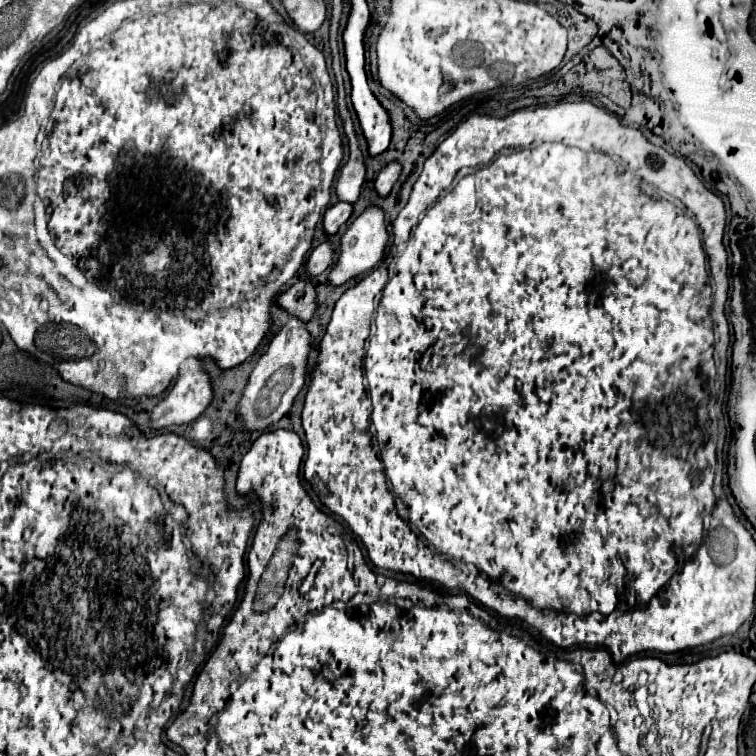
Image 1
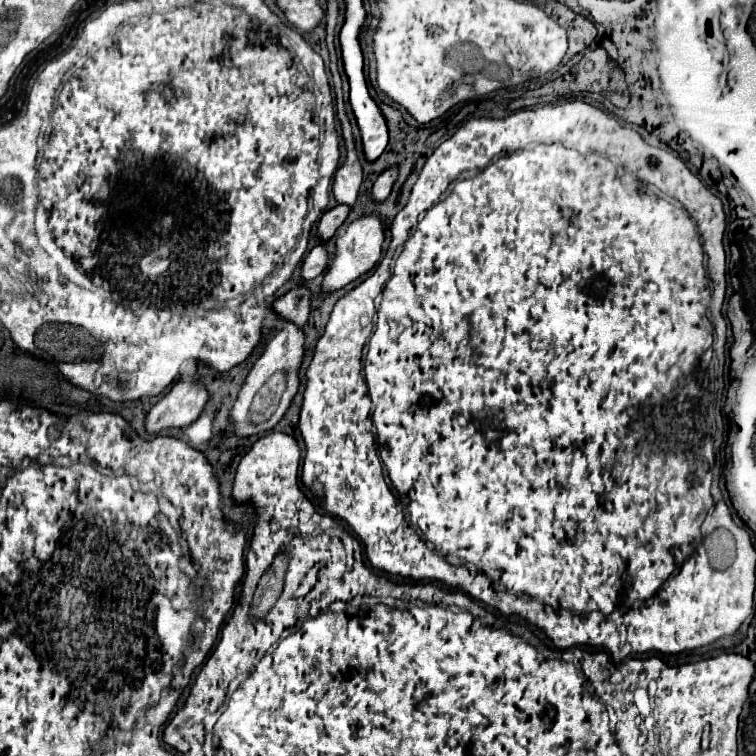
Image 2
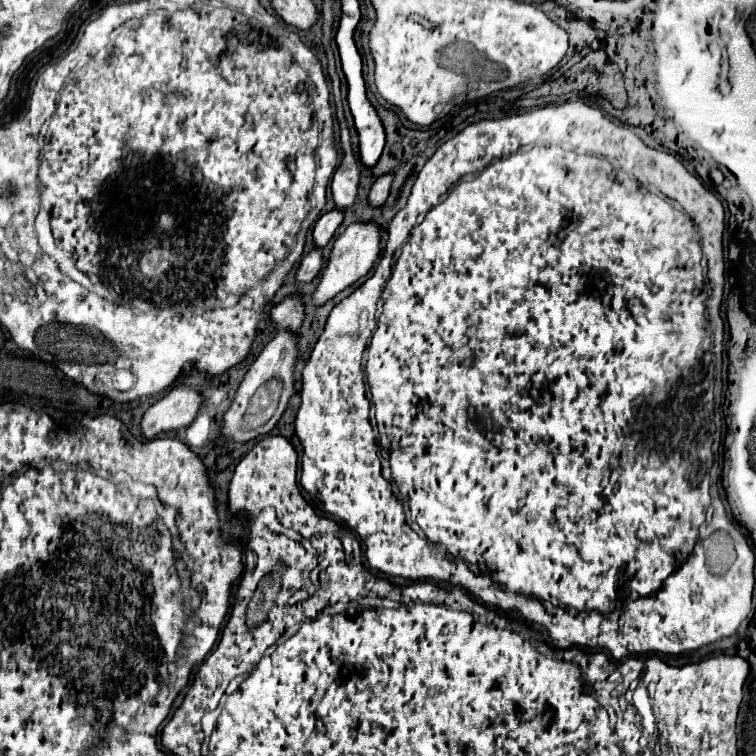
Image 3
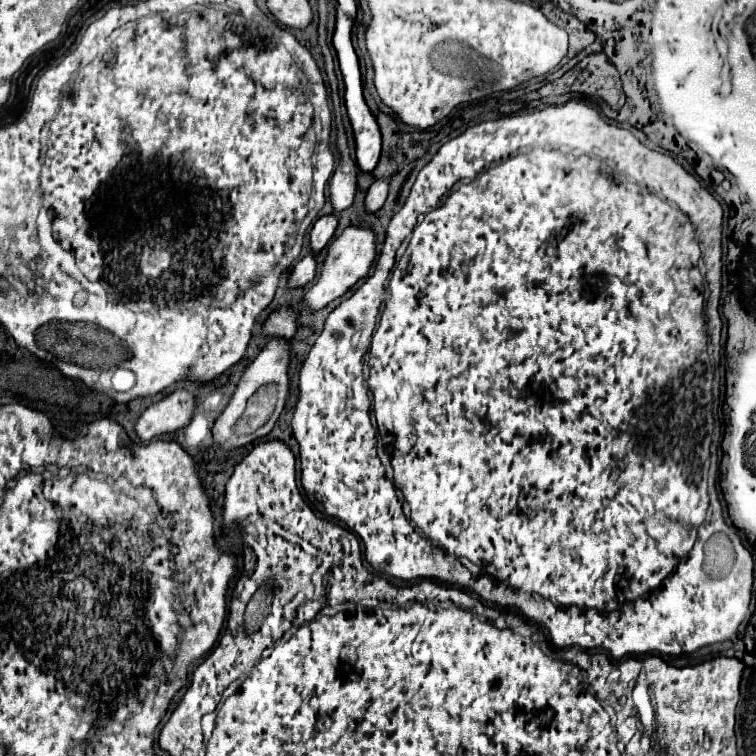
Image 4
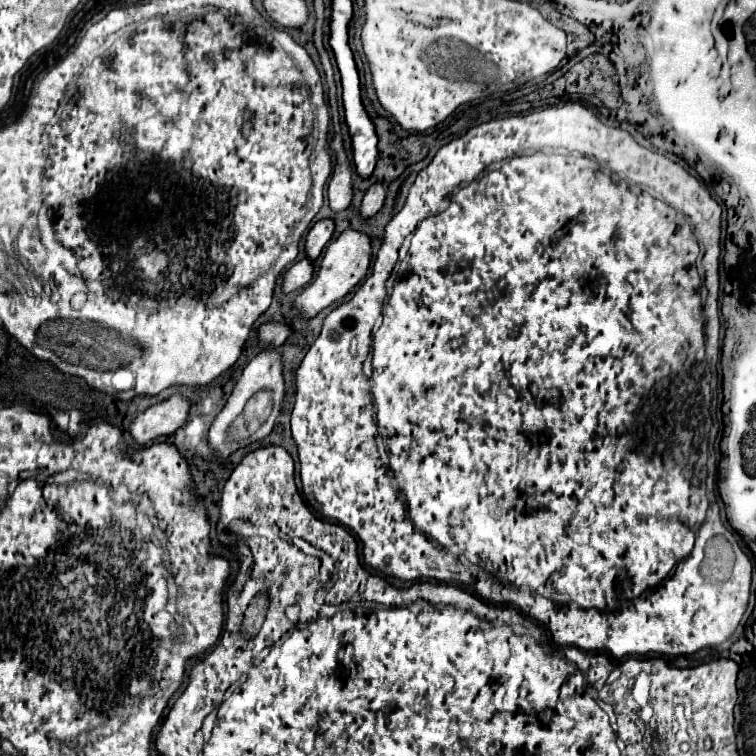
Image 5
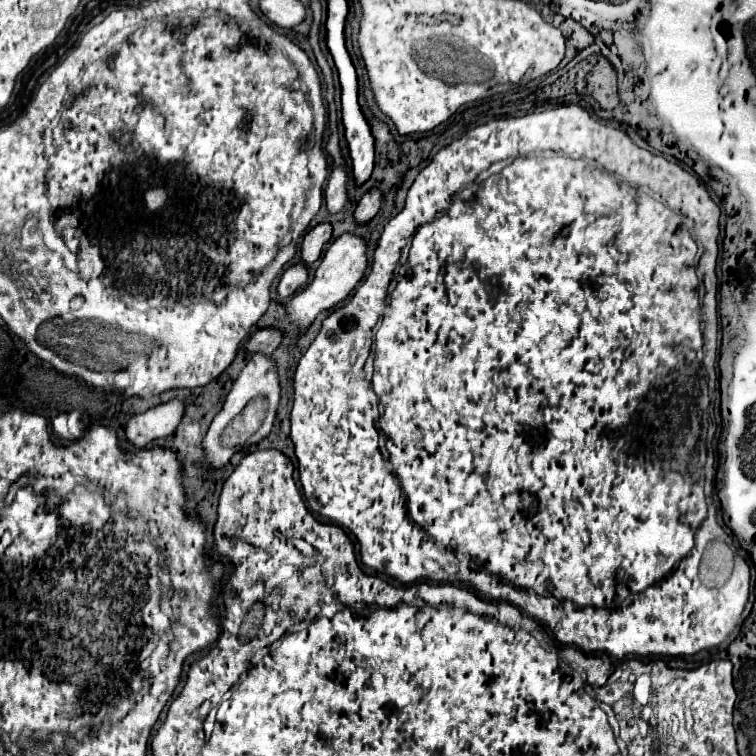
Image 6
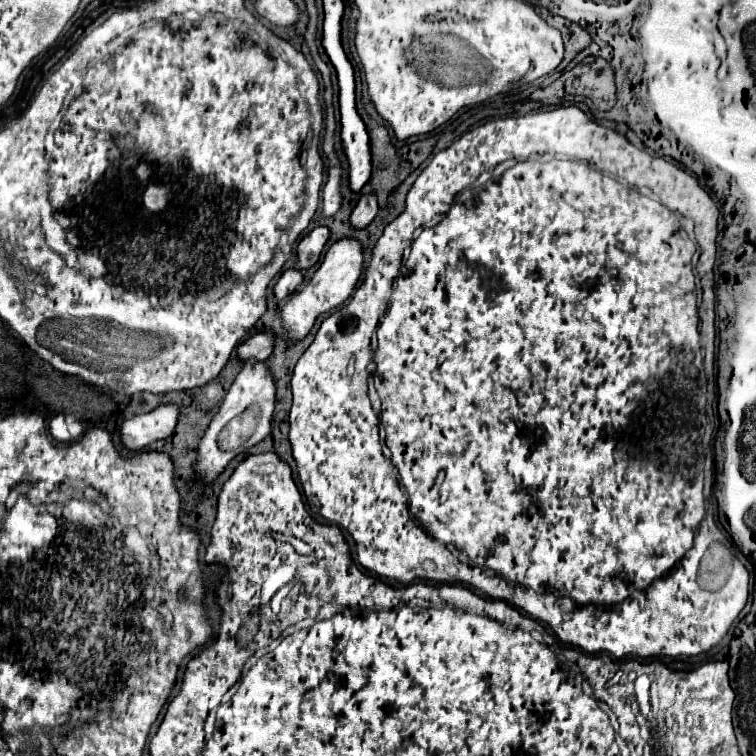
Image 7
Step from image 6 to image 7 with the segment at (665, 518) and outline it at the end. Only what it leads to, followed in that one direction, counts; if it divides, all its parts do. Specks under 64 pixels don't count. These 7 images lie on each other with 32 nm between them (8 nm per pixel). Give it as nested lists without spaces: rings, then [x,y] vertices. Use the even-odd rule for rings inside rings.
[[[563,106],[563,107],[559,107],[559,108],[556,108],[556,110],[548,110],[548,112],[538,112],[538,113],[535,113],[535,112],[533,112],[533,113],[528,113],[528,114],[526,114],[526,115],[524,115],[524,116],[520,116],[520,117],[511,117],[511,116],[508,116],[508,117],[498,117],[498,118],[495,118],[495,119],[491,119],[491,120],[490,120],[490,122],[486,122],[486,124],[482,124],[482,126],[480,126],[480,128],[478,128],[478,130],[472,130],[472,132],[470,132],[470,134],[472,134],[472,136],[464,136],[464,138],[460,138],[460,140],[456,140],[456,142],[454,142],[454,144],[452,144],[452,146],[450,146],[450,148],[446,148],[446,150],[442,150],[442,152],[438,152],[438,154],[436,154],[436,156],[434,156],[434,158],[432,158],[432,162],[430,162],[430,164],[428,164],[428,166],[426,166],[426,168],[424,168],[424,172],[422,172],[422,174],[420,174],[420,176],[418,176],[418,178],[416,178],[416,182],[414,182],[414,186],[412,186],[412,188],[410,188],[410,192],[408,192],[408,198],[406,198],[406,210],[404,210],[404,212],[402,212],[402,214],[400,214],[400,216],[398,216],[398,218],[396,218],[396,220],[394,220],[394,222],[390,222],[390,224],[388,224],[388,226],[386,226],[386,228],[384,228],[384,234],[382,234],[382,236],[380,236],[380,240],[378,240],[378,242],[376,242],[376,246],[374,246],[374,248],[372,248],[372,258],[370,258],[370,264],[368,264],[368,266],[366,266],[366,274],[364,274],[364,278],[362,278],[362,282],[360,282],[360,286],[358,286],[358,288],[356,288],[356,292],[354,292],[354,298],[352,298],[352,300],[348,300],[348,304],[346,304],[346,306],[344,306],[344,308],[342,308],[342,310],[340,310],[340,312],[336,312],[336,314],[330,314],[330,316],[328,316],[328,318],[326,318],[326,320],[324,320],[324,322],[322,322],[322,326],[320,326],[320,330],[318,330],[318,334],[316,334],[316,338],[314,338],[314,342],[312,342],[312,346],[310,346],[310,348],[308,348],[308,350],[306,350],[306,352],[304,352],[304,354],[302,354],[302,358],[300,358],[300,360],[298,360],[298,364],[296,364],[296,368],[294,368],[294,372],[292,372],[292,380],[290,380],[290,386],[292,386],[292,396],[294,396],[294,402],[292,402],[292,408],[290,408],[290,414],[288,414],[288,422],[290,422],[290,434],[288,434],[288,440],[290,440],[290,448],[292,448],[292,456],[294,456],[294,460],[296,460],[296,468],[298,468],[298,478],[300,478],[300,484],[302,484],[302,490],[304,490],[304,494],[306,494],[306,498],[312,498],[312,496],[316,496],[316,500],[318,500],[318,504],[320,504],[320,516],[322,516],[322,518],[324,518],[324,520],[328,520],[328,522],[332,522],[332,524],[336,524],[336,526],[340,526],[340,528],[344,528],[344,530],[346,530],[346,532],[348,532],[348,534],[350,534],[350,536],[352,536],[352,540],[354,540],[354,544],[356,544],[356,560],[358,560],[358,564],[360,564],[360,566],[364,566],[364,568],[368,568],[368,570],[374,570],[374,572],[376,572],[376,574],[380,574],[380,576],[384,576],[384,578],[392,578],[392,580],[396,580],[396,582],[402,582],[402,584],[408,584],[408,582],[412,582],[412,580],[422,580],[422,578],[426,578],[426,580],[432,580],[432,572],[428,572],[428,570],[434,570],[434,566],[438,566],[438,580],[440,580],[440,582],[442,582],[442,584],[470,584],[470,586],[472,586],[472,588],[476,588],[476,590],[480,590],[480,592],[484,592],[484,594],[486,594],[486,596],[490,596],[490,598],[496,598],[496,600],[504,600],[504,602],[508,602],[508,604],[512,604],[512,606],[514,606],[514,608],[518,608],[518,610],[524,610],[524,612],[526,612],[526,614],[530,614],[530,618],[534,618],[534,620],[538,620],[538,622],[542,622],[542,624],[546,624],[546,626],[550,626],[550,628],[552,628],[552,630],[554,630],[554,634],[556,634],[556,636],[558,636],[558,638],[560,638],[560,640],[562,640],[562,642],[564,642],[564,644],[572,644],[572,646],[578,646],[578,648],[580,648],[580,650],[584,650],[584,652],[590,652],[590,654],[594,654],[594,652],[608,652],[608,654],[610,654],[610,656],[614,656],[614,658],[622,658],[622,656],[628,656],[628,654],[634,654],[634,656],[640,656],[640,658],[652,658],[652,656],[670,656],[670,658],[676,658],[676,656],[696,656],[696,654],[700,654],[700,652],[708,652],[708,650],[710,650],[710,648],[712,648],[712,646],[716,646],[716,644],[718,644],[718,642],[720,642],[720,640],[722,640],[722,638],[724,638],[724,634],[726,634],[726,632],[728,632],[728,630],[732,630],[732,628],[734,628],[734,626],[736,626],[736,624],[738,624],[738,622],[740,622],[740,612],[742,612],[742,608],[744,608],[744,606],[746,606],[746,600],[748,600],[748,570],[746,570],[746,568],[744,568],[744,564],[742,564],[742,562],[740,562],[740,560],[736,560],[736,564],[734,564],[734,572],[732,572],[732,576],[730,576],[730,578],[728,578],[728,584],[724,584],[724,588],[720,588],[720,592],[702,592],[702,588],[700,588],[700,586],[698,586],[698,582],[696,582],[696,564],[698,564],[698,560],[700,560],[700,556],[702,556],[702,554],[704,554],[704,548],[708,548],[708,544],[712,544],[712,540],[724,540],[724,534],[722,534],[722,532],[720,532],[720,530],[718,530],[718,526],[716,526],[716,524],[714,524],[714,510],[712,510],[712,506],[708,506],[708,512],[706,512],[706,518],[704,518],[704,496],[702,496],[702,482],[704,482],[704,472],[702,472],[702,466],[704,466],[704,448],[702,448],[702,442],[700,442],[700,438],[702,438],[702,428],[704,428],[704,424],[706,424],[706,410],[704,410],[704,406],[706,406],[706,374],[704,374],[704,366],[706,366],[706,368],[712,368],[712,364],[714,364],[714,316],[716,316],[716,314],[714,314],[714,274],[712,274],[712,268],[714,268],[714,260],[716,260],[716,234],[718,234],[718,208],[716,208],[716,204],[714,204],[714,202],[712,202],[712,198],[710,198],[710,196],[708,196],[708,192],[707,192],[707,191],[706,191],[706,190],[705,190],[705,188],[703,188],[703,187],[702,187],[702,186],[701,186],[701,185],[700,185],[700,184],[699,184],[699,182],[698,182],[698,180],[697,180],[697,178],[696,178],[696,177],[695,177],[695,176],[693,176],[693,175],[691,175],[691,174],[686,174],[686,172],[684,172],[684,170],[680,170],[680,168],[676,168],[676,166],[674,166],[674,164],[670,164],[670,162],[666,162],[666,160],[662,160],[662,158],[652,158],[652,156],[650,156],[650,154],[648,154],[648,152],[644,152],[644,150],[638,150],[638,148],[636,148],[636,146],[632,146],[632,144],[630,144],[630,142],[628,142],[628,140],[626,140],[626,138],[624,138],[624,136],[620,136],[620,134],[618,134],[618,132],[614,132],[614,130],[612,130],[612,128],[600,128],[600,126],[598,126],[598,124],[596,124],[596,122],[592,122],[592,118],[588,118],[588,116],[586,116],[586,114],[584,114],[584,112],[582,112],[582,110],[580,110],[580,108],[576,108],[576,106],[568,106],[568,107],[564,107],[564,106]],[[578,128],[580,128],[580,130],[578,130]],[[600,142],[602,142],[602,144],[600,144]],[[546,152],[549,152],[549,153],[546,153]],[[541,154],[543,154],[543,155],[541,155]],[[558,154],[559,154],[559,157],[558,157]],[[554,155],[556,155],[556,157],[557,157],[557,158],[555,158],[555,157],[554,157]],[[562,157],[563,157],[563,158],[562,158]],[[510,158],[514,158],[514,160],[525,160],[525,161],[520,161],[520,164],[516,164],[516,166],[514,166],[514,168],[510,168],[510,170],[506,170],[506,172],[504,172],[504,174],[502,174],[502,176],[500,176],[500,178],[492,178],[492,180],[488,180],[488,182],[486,182],[486,184],[484,184],[484,186],[482,186],[482,188],[476,188],[476,186],[474,186],[474,188],[468,188],[468,186],[472,186],[472,184],[474,184],[474,182],[476,182],[476,178],[478,178],[478,176],[480,176],[480,174],[482,174],[482,172],[492,172],[492,170],[494,170],[494,166],[496,166],[496,164],[500,164],[500,162],[504,162],[504,160],[510,160]],[[526,158],[529,158],[529,159],[527,159],[527,160],[526,160]],[[568,158],[570,158],[570,159],[568,159]],[[587,160],[588,160],[588,161],[587,161]],[[592,164],[594,164],[594,166],[596,166],[596,168],[600,168],[600,170],[596,170],[596,168],[594,168],[594,166],[592,166]],[[602,172],[606,172],[606,174],[612,174],[612,176],[614,176],[614,178],[612,178],[612,176],[606,176],[606,174],[602,174]],[[616,178],[620,178],[620,180],[626,180],[626,182],[628,182],[628,184],[630,184],[630,186],[634,186],[634,188],[630,188],[630,186],[628,186],[628,184],[622,184],[622,182],[618,182],[618,180],[616,180]],[[642,186],[646,186],[646,188],[650,188],[650,190],[652,190],[652,192],[654,192],[654,194],[656,194],[656,196],[658,196],[658,198],[660,198],[660,202],[662,202],[662,204],[660,204],[660,202],[658,202],[658,200],[652,200],[652,198],[646,198],[646,196],[642,196],[642,194],[640,194],[640,192],[638,192],[638,190],[636,190],[636,188],[642,188]],[[464,188],[468,188],[468,190],[464,190]],[[460,190],[464,190],[464,192],[462,192],[462,194],[460,194],[460,196],[458,196],[458,202],[456,202],[456,204],[454,204],[454,206],[452,206],[452,208],[450,208],[450,212],[448,212],[448,214],[446,214],[446,216],[444,216],[444,212],[446,212],[446,208],[448,208],[448,206],[450,206],[450,204],[452,204],[452,202],[454,202],[454,196],[456,196],[456,194],[458,194],[458,192],[460,192]],[[664,206],[666,206],[666,208],[664,208]],[[672,210],[674,210],[674,212],[672,212]],[[442,218],[444,218],[444,220],[442,220]],[[440,220],[442,220],[442,222],[440,222]],[[438,222],[440,222],[440,224],[438,224]],[[695,222],[696,222],[696,228],[694,228],[694,227],[695,227]],[[436,224],[438,224],[438,226],[436,226]],[[432,226],[434,226],[434,228],[432,228]],[[424,228],[426,228],[426,230],[424,230]],[[418,230],[422,230],[422,232],[420,232],[420,236],[418,236],[418,238],[416,238],[416,232],[418,232]],[[694,232],[696,232],[696,242],[698,242],[698,246],[697,246],[697,244],[696,244],[696,242],[695,242],[695,235],[694,235]],[[414,238],[416,238],[416,240],[414,240]],[[412,240],[414,240],[414,244],[412,244]],[[410,244],[412,244],[412,252],[410,252],[410,256],[408,256],[408,260],[406,260],[406,264],[404,264],[404,266],[402,266],[402,268],[400,268],[400,264],[402,264],[402,254],[404,254],[404,250],[406,250],[406,248],[408,248],[408,246],[410,246]],[[699,255],[700,255],[700,258],[698,258],[698,257],[699,257]],[[695,257],[696,257],[696,259],[694,259],[694,258],[695,258]],[[697,260],[698,260],[698,262],[697,262]],[[398,270],[400,270],[400,274],[398,274]],[[396,276],[398,276],[398,278],[396,278]],[[394,278],[396,278],[396,286],[394,286],[394,292],[392,292],[392,282],[394,282]],[[390,292],[392,292],[392,300],[390,300]],[[388,300],[390,300],[390,306],[388,306]],[[701,301],[702,301],[702,304],[701,304]],[[386,306],[388,306],[388,310],[386,310]],[[699,306],[700,306],[700,310],[699,310]],[[384,310],[386,310],[386,316],[384,316],[384,320],[382,320],[382,324],[380,324],[380,328],[378,328],[378,350],[376,350],[376,365],[375,365],[375,362],[374,362],[374,361],[373,361],[373,360],[374,360],[374,358],[375,358],[375,351],[374,351],[374,350],[372,350],[372,334],[374,334],[374,328],[376,328],[376,324],[378,324],[378,320],[380,320],[380,314],[384,314]],[[698,316],[700,316],[700,334],[698,334]],[[700,336],[702,336],[702,338],[700,338]],[[700,344],[702,344],[702,350],[704,350],[704,354],[706,354],[706,358],[704,358],[704,366],[702,366],[702,354],[700,354]],[[370,361],[371,361],[371,362],[370,362]],[[369,362],[370,362],[370,363],[369,363]],[[368,363],[369,363],[369,364],[368,364]],[[375,366],[376,366],[376,376],[374,376],[374,381],[373,381],[373,373],[374,373],[374,372],[375,372]],[[367,369],[368,369],[368,370],[367,370]],[[368,371],[369,371],[369,376],[368,376]],[[368,382],[369,382],[369,383],[368,383]],[[374,382],[376,382],[376,390],[378,390],[378,394],[380,394],[380,400],[382,400],[382,424],[384,424],[384,428],[386,428],[386,432],[385,432],[385,429],[384,429],[384,428],[383,428],[383,426],[381,426],[381,429],[380,429],[380,436],[378,436],[378,426],[380,426],[380,418],[378,418],[378,410],[376,410],[376,408],[374,408],[374,406],[372,406],[372,400],[370,400],[370,396],[368,396],[368,389],[369,389],[369,390],[370,390],[370,389],[375,389],[375,388],[374,388],[374,385],[373,385],[373,384],[374,384]],[[498,412],[500,412],[500,414],[498,414]],[[650,414],[652,414],[652,420],[650,420]],[[676,420],[678,420],[678,434],[674,434],[674,428],[676,428]],[[348,428],[350,428],[350,430],[356,430],[356,434],[354,434],[354,432],[352,432],[352,434],[348,434]],[[646,428],[648,428],[648,430],[646,430]],[[385,437],[386,437],[386,440],[385,440]],[[380,439],[381,439],[381,444],[380,444]],[[385,442],[386,442],[386,445],[385,445]],[[386,446],[388,446],[388,448],[390,448],[390,450],[392,450],[392,462],[394,462],[394,464],[396,464],[396,468],[398,468],[398,472],[400,472],[400,478],[402,478],[402,484],[404,484],[404,486],[406,486],[406,490],[408,490],[408,496],[410,496],[410,508],[412,508],[412,512],[414,512],[414,516],[416,516],[416,518],[418,518],[418,520],[420,520],[420,524],[422,524],[422,526],[424,526],[424,528],[426,528],[426,530],[428,530],[428,532],[430,532],[430,534],[432,534],[432,536],[428,536],[428,532],[424,532],[424,528],[420,528],[420,524],[416,524],[416,520],[412,520],[412,512],[408,512],[408,496],[406,496],[406,494],[404,494],[404,492],[402,492],[402,488],[400,488],[400,478],[398,478],[398,476],[396,476],[396,468],[392,468],[392,462],[390,462],[390,460],[388,460],[388,458],[384,458],[384,455],[388,455],[388,456],[389,456],[389,455],[390,455],[390,454],[387,454],[387,453],[390,453],[390,452],[389,452],[389,449],[388,449],[388,448],[387,448],[387,447],[386,447]],[[382,449],[383,449],[383,453],[384,453],[384,454],[382,454]],[[444,494],[446,494],[446,506],[444,506]],[[702,518],[704,518],[704,520],[702,520]],[[700,522],[702,522],[702,524],[700,524]],[[698,524],[700,524],[700,528],[698,528]],[[696,528],[698,528],[698,532],[696,532]],[[694,532],[696,532],[696,540],[694,540]],[[434,536],[436,536],[436,538],[434,538]],[[440,542],[444,542],[444,544],[452,544],[452,546],[456,546],[456,548],[460,548],[460,550],[464,550],[464,552],[466,552],[466,554],[468,554],[468,558],[470,558],[470,560],[456,560],[456,556],[452,556],[452,552],[448,552],[448,548],[444,548],[444,544],[440,544]],[[692,542],[694,542],[694,546],[692,546]],[[690,548],[692,548],[692,550],[690,550]],[[494,550],[498,550],[498,552],[496,552],[496,558],[494,558]],[[500,550],[512,550],[512,552],[516,552],[516,554],[502,554],[502,552],[500,552]],[[688,550],[690,550],[690,552],[688,552]],[[686,552],[688,552],[688,554],[686,554]],[[684,554],[686,554],[686,556],[684,556]],[[404,556],[406,556],[406,558],[404,558]],[[682,556],[684,556],[684,558],[682,558]],[[680,558],[682,558],[682,560],[680,560]],[[678,560],[680,560],[680,564],[678,564],[678,566],[676,566],[676,568],[674,568],[674,570],[670,570],[670,568],[672,568],[672,566],[674,566],[674,564],[676,564],[676,562],[678,562]],[[472,564],[476,564],[476,566],[478,566],[478,568],[476,568],[476,566],[472,566]],[[480,568],[488,568],[488,572],[496,572],[496,574],[498,574],[498,576],[496,576],[496,574],[486,574],[486,572],[482,572],[482,570],[480,570]],[[668,570],[670,570],[670,572],[668,572]],[[664,572],[668,572],[668,574],[666,574],[666,576],[662,576],[662,574],[664,574]],[[660,576],[662,576],[662,578],[660,578]],[[444,578],[446,578],[446,580],[448,580],[448,578],[450,578],[450,582],[446,582],[446,580],[444,580]],[[462,578],[464,578],[464,580],[462,580]],[[504,578],[508,578],[508,580],[512,580],[512,582],[518,582],[518,584],[522,584],[522,586],[520,586],[520,585],[518,585],[518,584],[504,584]],[[658,578],[660,578],[660,580],[658,580]],[[654,580],[656,580],[656,584],[652,584],[652,582],[654,582]],[[523,586],[526,586],[526,588],[525,588],[525,587],[523,587]],[[528,588],[532,588],[532,590],[536,590],[536,592],[528,592]],[[634,590],[644,590],[644,592],[634,592]],[[548,592],[550,592],[550,594],[548,594]],[[554,594],[556,594],[556,596],[558,596],[558,598],[556,598],[556,596],[555,596],[555,595],[554,595]],[[630,594],[632,594],[632,596],[630,596]],[[560,596],[568,596],[568,598],[572,598],[572,600],[568,600],[568,598],[560,598]],[[626,598],[628,598],[628,600],[626,600]],[[574,600],[576,600],[576,602],[578,602],[578,604],[576,604],[576,602],[574,602]],[[622,600],[624,600],[624,604],[620,604],[620,602],[622,602]],[[580,604],[590,604],[590,606],[584,606],[584,608],[580,608]],[[592,604],[594,604],[594,606],[614,606],[614,604],[616,604],[616,608],[594,608],[594,606],[592,606]]]

